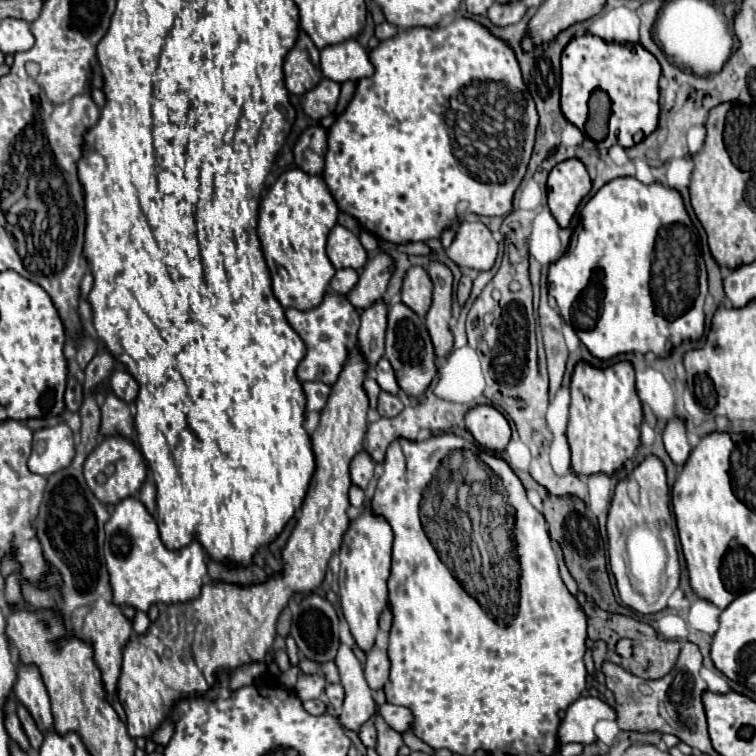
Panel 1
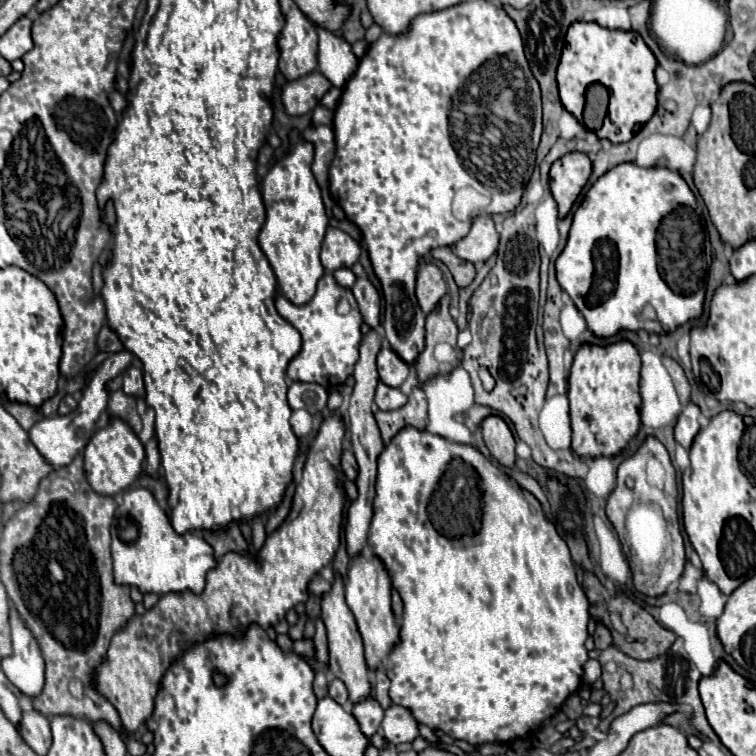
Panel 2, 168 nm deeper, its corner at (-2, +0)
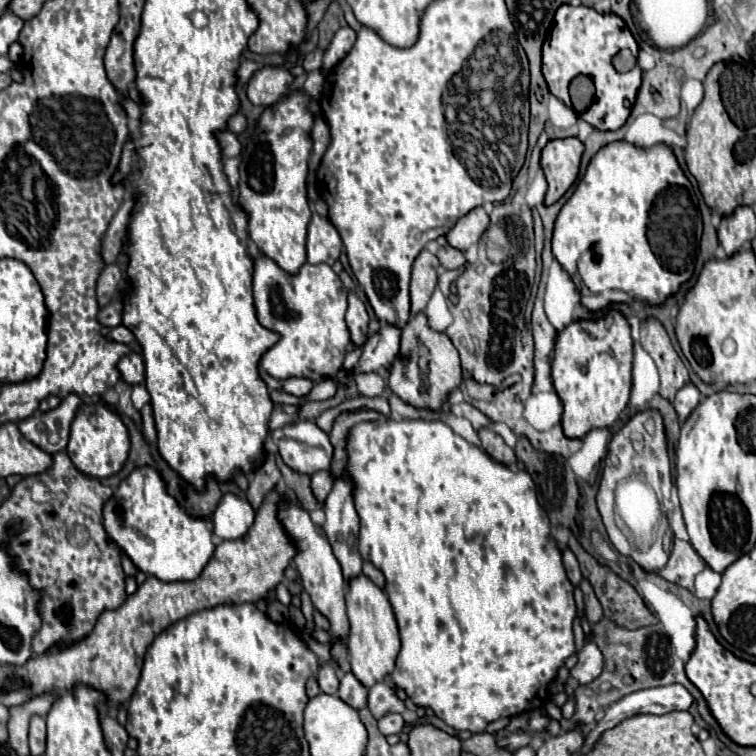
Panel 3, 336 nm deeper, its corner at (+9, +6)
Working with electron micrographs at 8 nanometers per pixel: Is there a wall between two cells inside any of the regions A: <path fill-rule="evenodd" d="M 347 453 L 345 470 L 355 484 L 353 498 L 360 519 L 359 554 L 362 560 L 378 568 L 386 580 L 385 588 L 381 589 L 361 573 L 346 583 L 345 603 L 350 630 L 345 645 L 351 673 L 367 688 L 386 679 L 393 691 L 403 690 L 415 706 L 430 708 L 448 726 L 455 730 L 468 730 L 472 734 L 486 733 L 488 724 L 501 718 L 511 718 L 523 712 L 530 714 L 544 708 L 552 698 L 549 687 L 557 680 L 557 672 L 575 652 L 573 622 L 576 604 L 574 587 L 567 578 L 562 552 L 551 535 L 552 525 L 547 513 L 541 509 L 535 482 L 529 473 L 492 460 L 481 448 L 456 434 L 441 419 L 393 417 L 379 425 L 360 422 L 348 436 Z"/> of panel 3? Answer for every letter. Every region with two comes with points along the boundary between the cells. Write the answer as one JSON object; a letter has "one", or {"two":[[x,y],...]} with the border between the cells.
{"A":{"two":[[384,589],[394,613],[400,639],[400,650],[396,655],[393,669],[386,678]]}}

